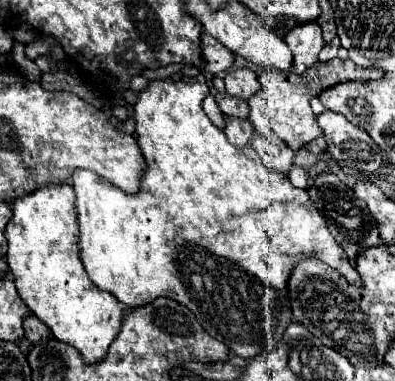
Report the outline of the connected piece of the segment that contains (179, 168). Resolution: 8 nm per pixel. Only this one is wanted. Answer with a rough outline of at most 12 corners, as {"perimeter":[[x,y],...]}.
{"perimeter":[[151,80],[125,194],[73,172],[79,256],[127,308],[169,296],[237,356],[291,322],[309,194],[227,142],[207,84]]}

